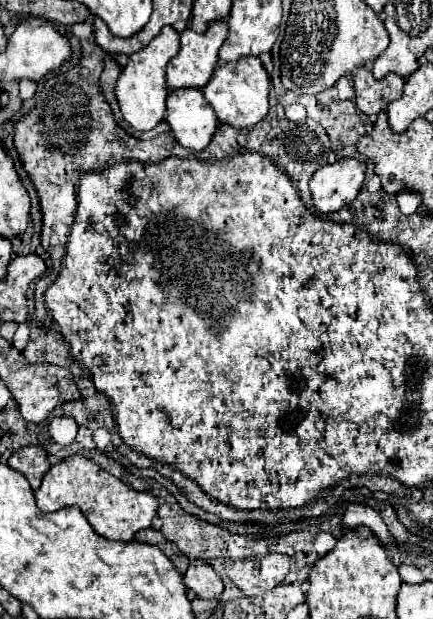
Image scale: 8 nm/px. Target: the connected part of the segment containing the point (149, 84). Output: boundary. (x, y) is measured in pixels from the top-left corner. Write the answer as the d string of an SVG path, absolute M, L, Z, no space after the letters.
M163 27L161 33L139 53L133 53L129 57L127 67L123 67L115 95L121 107L121 113L125 121L137 129L137 131L151 131L165 115L165 99L169 95L167 81L165 81L165 67L167 63L179 53L179 33L173 27Z

